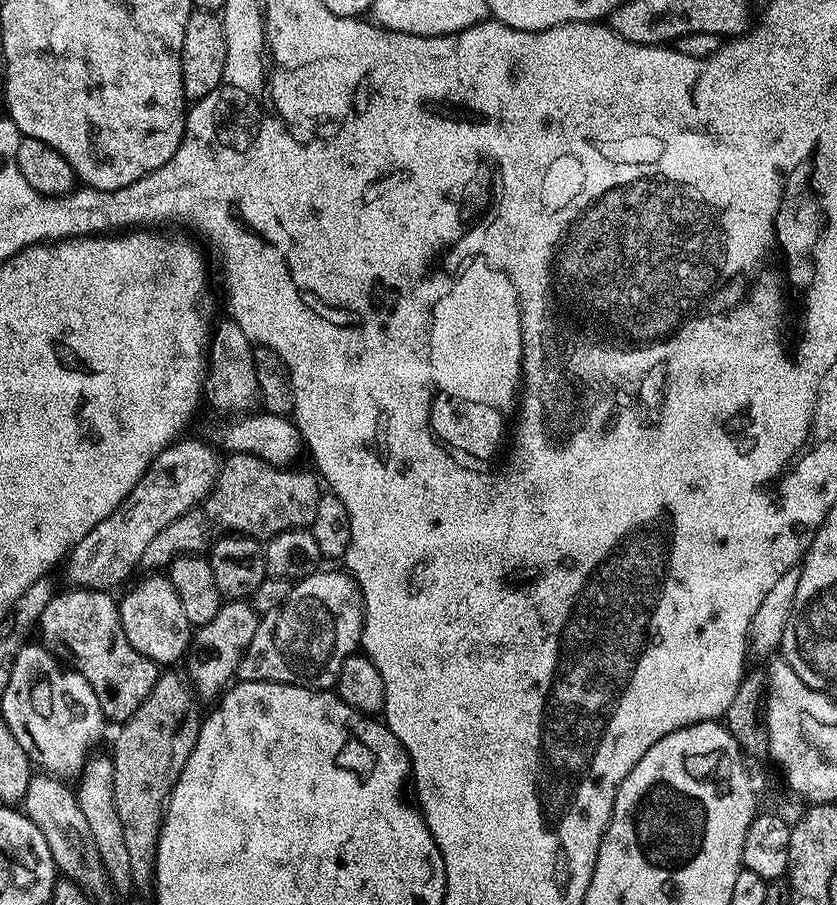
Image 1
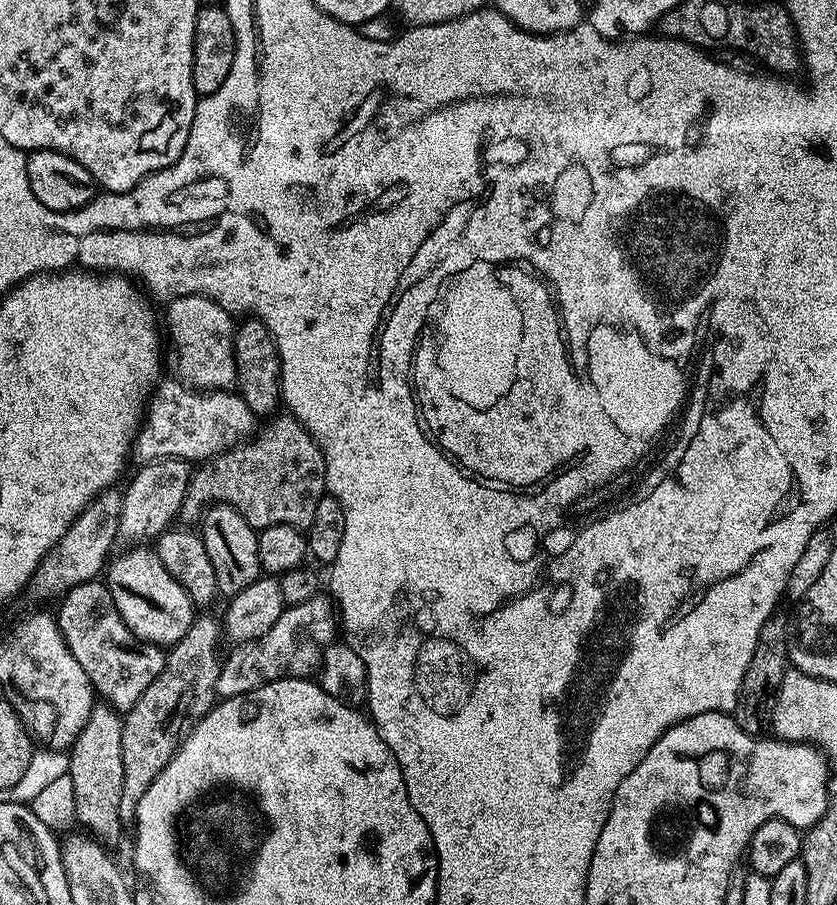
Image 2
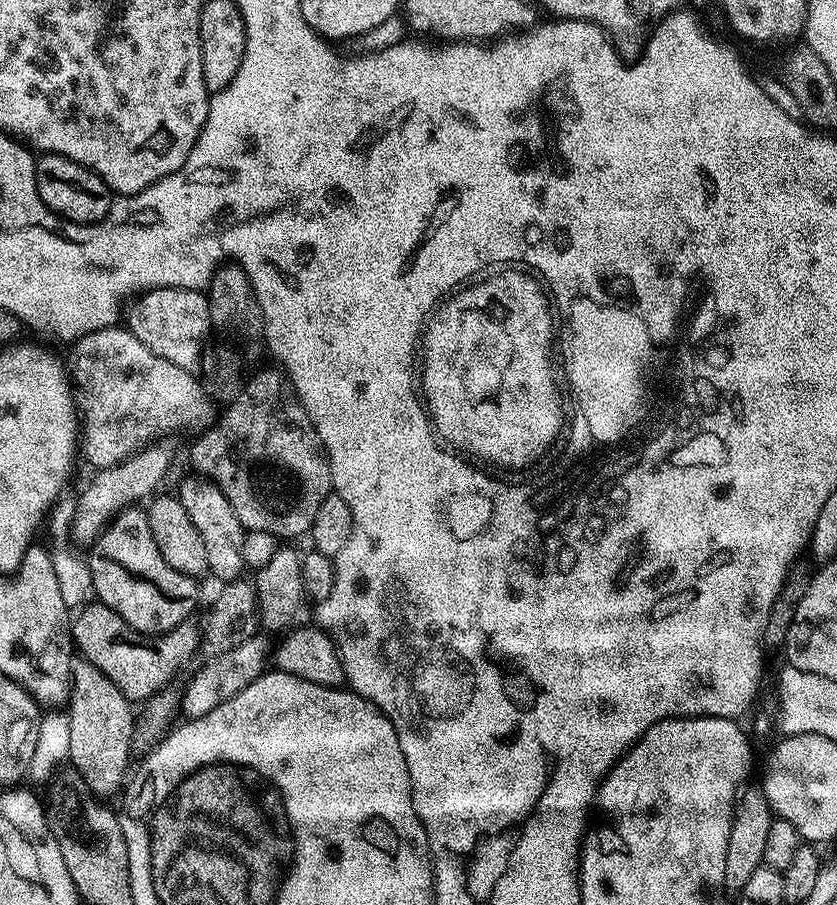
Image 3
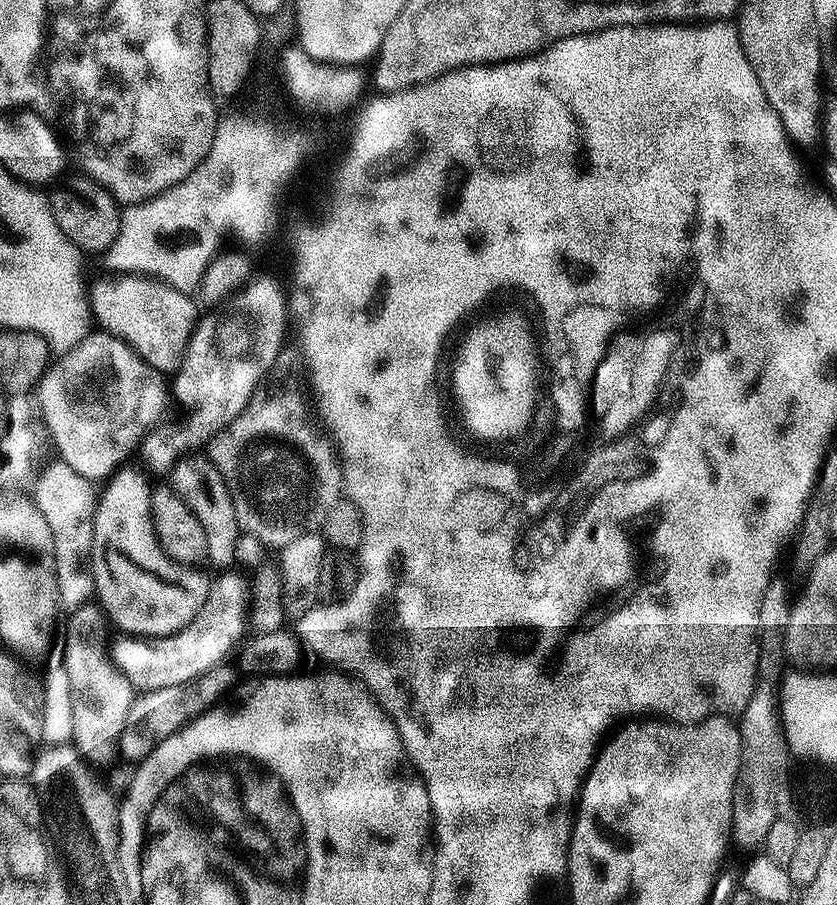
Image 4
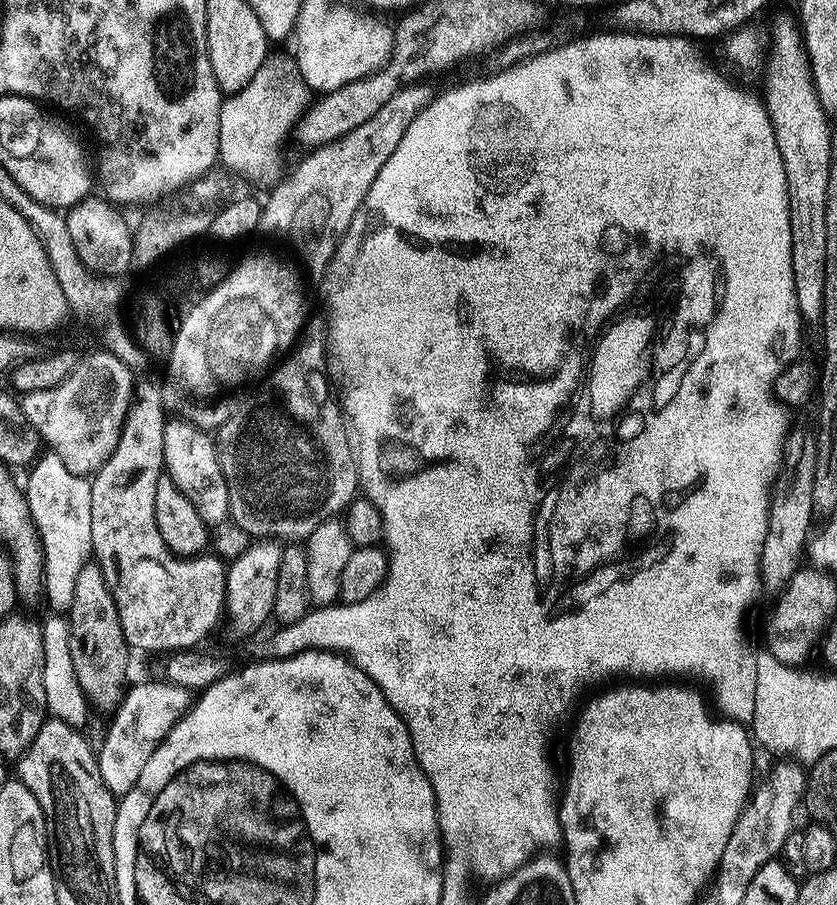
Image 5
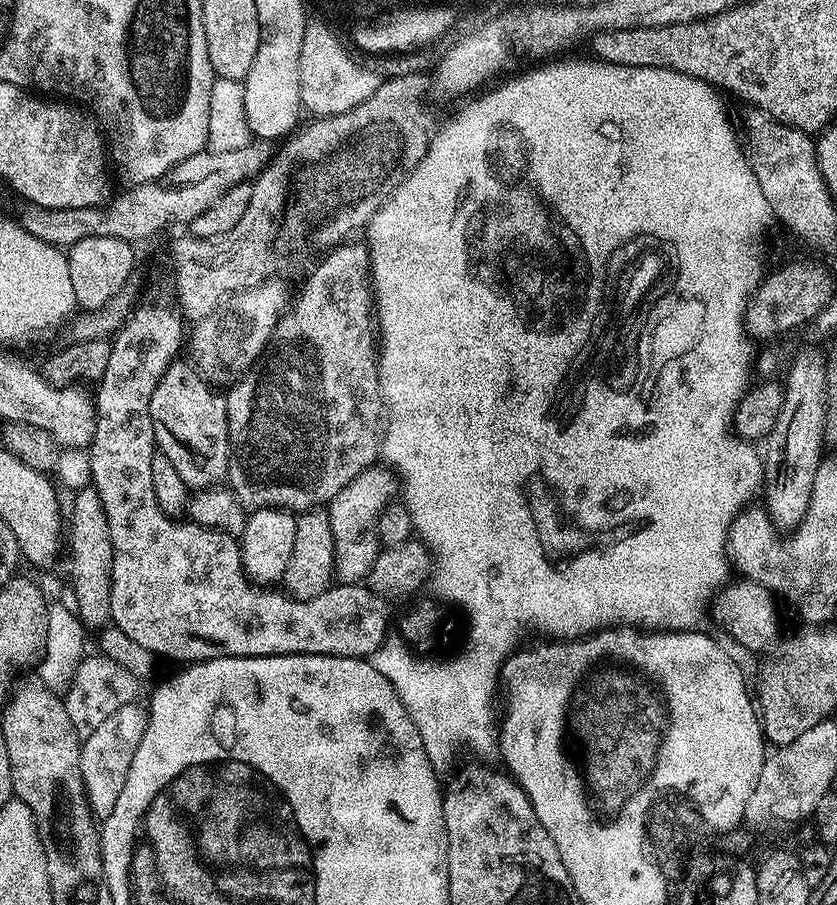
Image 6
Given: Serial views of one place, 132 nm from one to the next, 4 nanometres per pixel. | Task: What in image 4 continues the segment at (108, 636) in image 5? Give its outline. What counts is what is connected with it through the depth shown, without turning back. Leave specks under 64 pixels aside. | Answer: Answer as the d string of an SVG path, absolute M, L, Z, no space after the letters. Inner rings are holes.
M89 602L84 604L78 609L69 611L66 617L68 617L68 625L64 628L62 639L64 642L64 664L66 666L67 677L70 678L71 713L73 714L73 732L71 743L74 745L76 751L79 752L80 757L82 757L83 760L87 760L89 765L97 766L96 764L108 764L112 759L117 759L120 751L120 739L122 738L122 732L126 726L126 718L130 714L130 706L132 705L134 699L134 689L130 681L128 681L128 679L122 674L122 670L118 670L114 666L109 649L106 647L106 640L104 644L104 624L106 625L106 617L99 603Z

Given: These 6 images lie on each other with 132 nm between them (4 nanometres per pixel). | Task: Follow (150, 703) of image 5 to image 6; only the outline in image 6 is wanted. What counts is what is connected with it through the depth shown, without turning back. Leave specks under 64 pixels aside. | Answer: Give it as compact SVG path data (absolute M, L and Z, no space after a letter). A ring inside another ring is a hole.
M136 702L122 705L116 713L103 722L98 730L82 741L80 746L80 773L88 804L97 817L103 818L114 810L114 802L122 794L122 786L128 777L130 762L144 737L146 712Z

